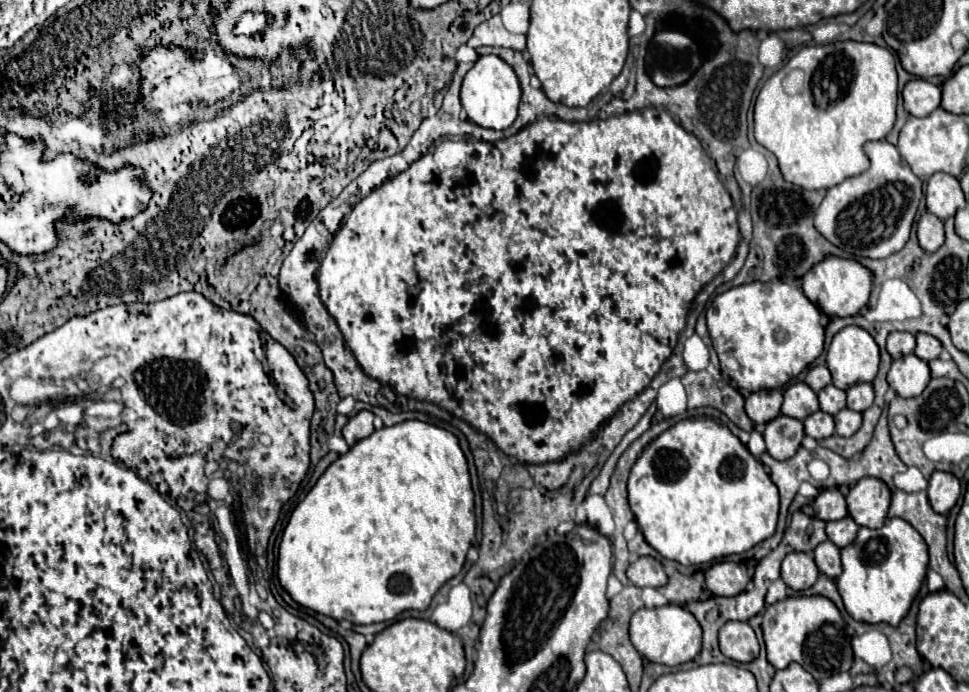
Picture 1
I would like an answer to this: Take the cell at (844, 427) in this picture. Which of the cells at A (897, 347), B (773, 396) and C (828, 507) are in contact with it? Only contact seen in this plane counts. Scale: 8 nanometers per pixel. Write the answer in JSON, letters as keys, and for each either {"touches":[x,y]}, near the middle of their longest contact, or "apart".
{"A":"apart","B":"apart","C":"apart"}

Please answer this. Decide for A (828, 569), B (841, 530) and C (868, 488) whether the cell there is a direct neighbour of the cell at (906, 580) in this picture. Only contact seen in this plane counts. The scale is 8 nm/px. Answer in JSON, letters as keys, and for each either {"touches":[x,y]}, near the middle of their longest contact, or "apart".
{"A":{"touches":[841,564]},"B":{"touches":[852,540]},"C":{"touches":[874,528]}}

